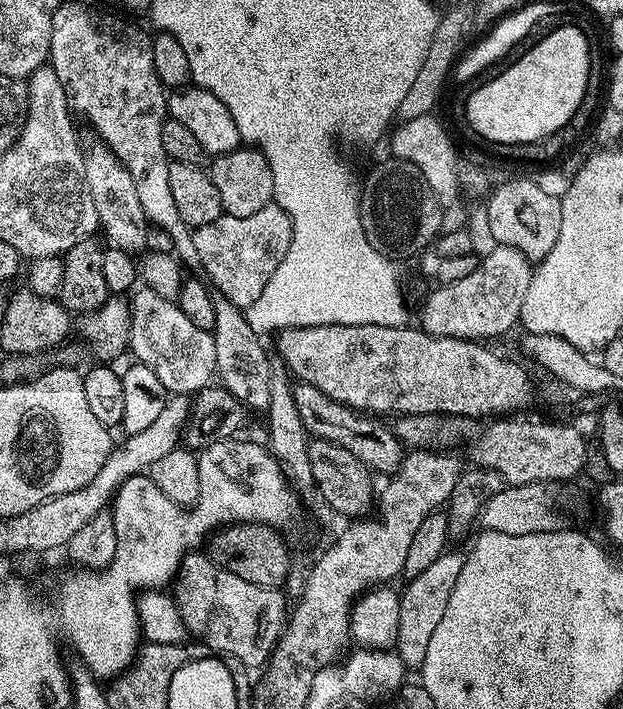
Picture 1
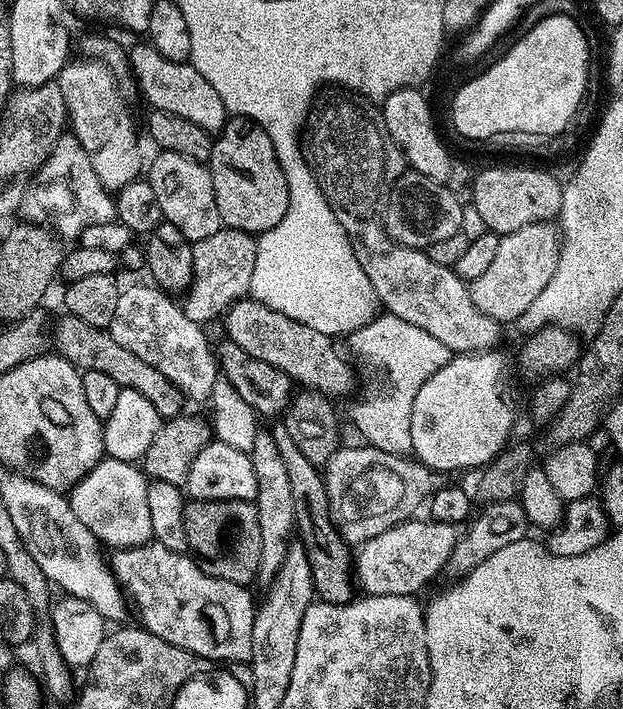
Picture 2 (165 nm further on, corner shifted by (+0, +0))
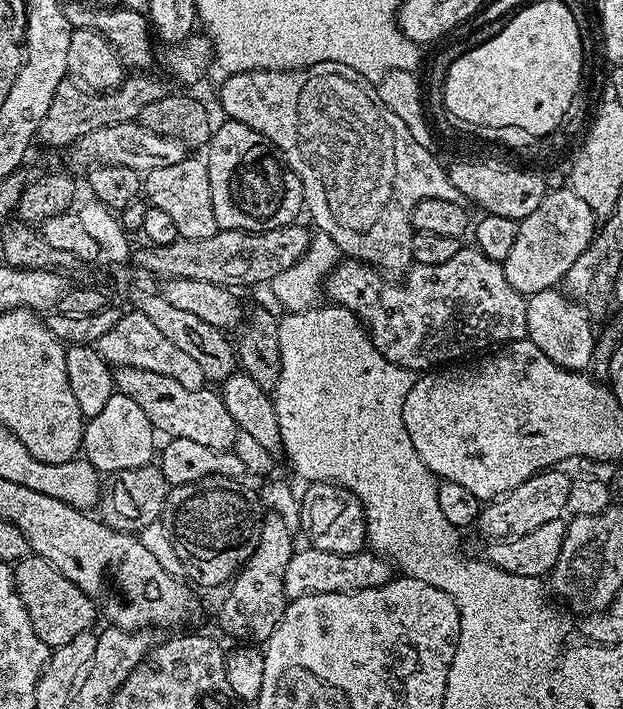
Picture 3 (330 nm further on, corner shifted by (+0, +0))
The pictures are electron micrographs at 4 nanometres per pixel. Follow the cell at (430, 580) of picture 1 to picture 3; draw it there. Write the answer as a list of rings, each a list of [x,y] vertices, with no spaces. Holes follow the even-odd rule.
[[[545,470],[531,476],[522,486],[514,486],[506,494],[497,496],[496,499],[487,501],[480,509],[480,516],[474,525],[475,531],[489,536],[489,541],[507,540],[514,536],[530,534],[530,530],[538,530],[538,526],[546,522],[561,519],[568,512],[568,499],[573,477],[567,476],[564,470]]]

